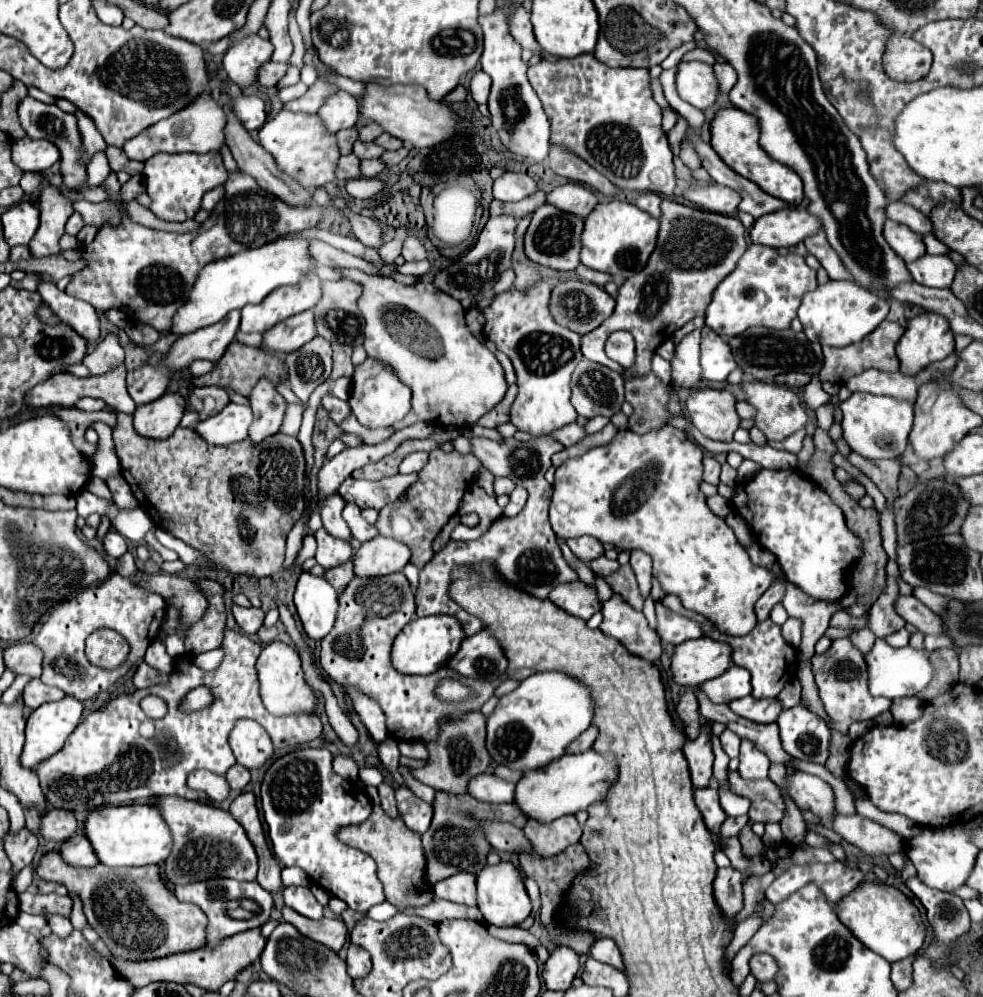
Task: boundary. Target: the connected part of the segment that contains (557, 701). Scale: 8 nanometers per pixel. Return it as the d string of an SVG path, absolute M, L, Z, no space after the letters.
M535 673L519 683L519 687L503 695L487 719L487 751L491 761L505 765L513 771L531 771L547 765L551 759L557 759L565 753L565 747L575 741L593 719L593 699L585 685L563 673Z

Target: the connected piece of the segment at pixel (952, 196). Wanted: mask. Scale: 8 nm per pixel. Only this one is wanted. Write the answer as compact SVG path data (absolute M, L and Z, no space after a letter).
M925 181L923 187L909 191L905 195L903 201L907 201L909 205L913 205L915 209L919 209L923 215L931 217L931 211L939 205L943 205L945 201L954 201L956 205L962 204L961 190L947 183L933 183L933 181Z

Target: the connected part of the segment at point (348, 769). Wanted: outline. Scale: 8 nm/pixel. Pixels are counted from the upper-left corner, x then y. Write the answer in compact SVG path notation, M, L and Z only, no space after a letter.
M337 755L337 757L333 759L333 769L335 769L337 775L345 777L347 781L355 781L355 775L357 775L357 771L359 771L357 763L355 763L351 757L345 757L345 755Z

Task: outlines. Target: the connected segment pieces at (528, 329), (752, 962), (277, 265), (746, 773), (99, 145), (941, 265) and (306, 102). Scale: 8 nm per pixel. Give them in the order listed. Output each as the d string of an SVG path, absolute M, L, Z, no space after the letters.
M537 281L523 293L511 287L509 291L495 295L493 301L481 309L485 315L485 339L493 341L497 349L511 359L517 373L519 393L511 407L511 423L533 437L549 435L577 419L577 411L569 403L569 381L577 361L583 359L579 349L581 335L571 329L563 329L553 321L547 309L549 297L551 285L547 281Z
M755 953L751 959L749 959L749 967L751 967L751 973L757 981L771 981L777 973L777 965L775 965L775 959L767 953Z
M285 237L273 243L267 243L263 247L245 249L227 259L217 259L207 263L203 269L199 269L195 285L187 301L175 311L171 331L167 333L183 337L187 333L193 333L197 329L203 329L221 321L233 309L243 309L247 303L263 301L273 289L281 285L299 283L301 275L311 271L307 243L309 239L303 239L303 237Z
M741 739L741 753L739 753L739 773L743 779L767 779L769 771L769 757L761 753L753 741Z
M75 111L75 117L79 121L79 131L81 131L81 137L83 137L83 145L85 145L85 155L83 155L83 163L91 161L93 153L97 151L105 151L105 141L101 137L101 133L97 131L95 123L91 121L91 117L87 117L83 111Z
M929 253L919 257L917 261L907 263L907 269L911 271L917 283L937 289L949 287L957 273L957 265L951 261L949 255L929 255Z
M313 47L313 65L315 65L315 69L317 69L317 81L309 87L309 91L307 91L303 97L285 103L287 109L291 109L291 111L317 113L319 107L327 101L327 97L333 95L335 91L339 91L337 85L329 83L329 77L331 77L331 75L337 75L337 71L335 71L333 67L329 67L329 65L323 65L323 61L319 61L319 55L317 55L315 47Z

